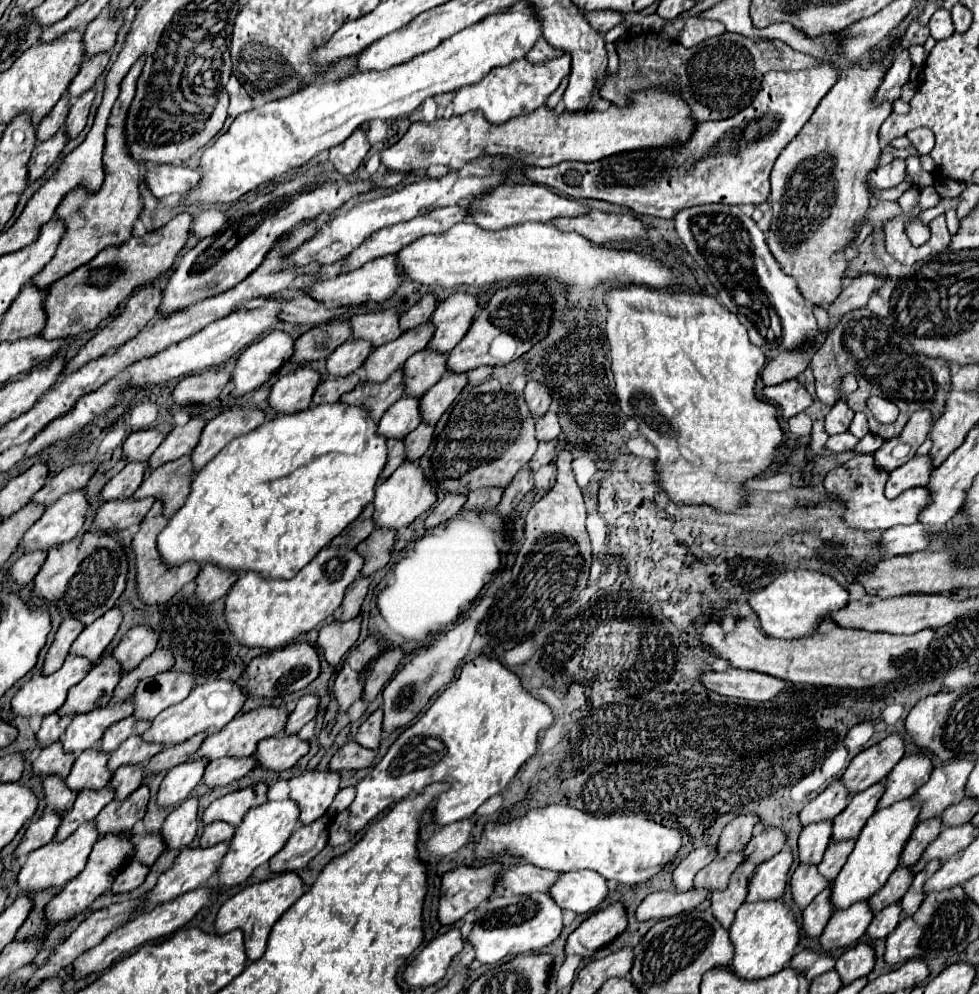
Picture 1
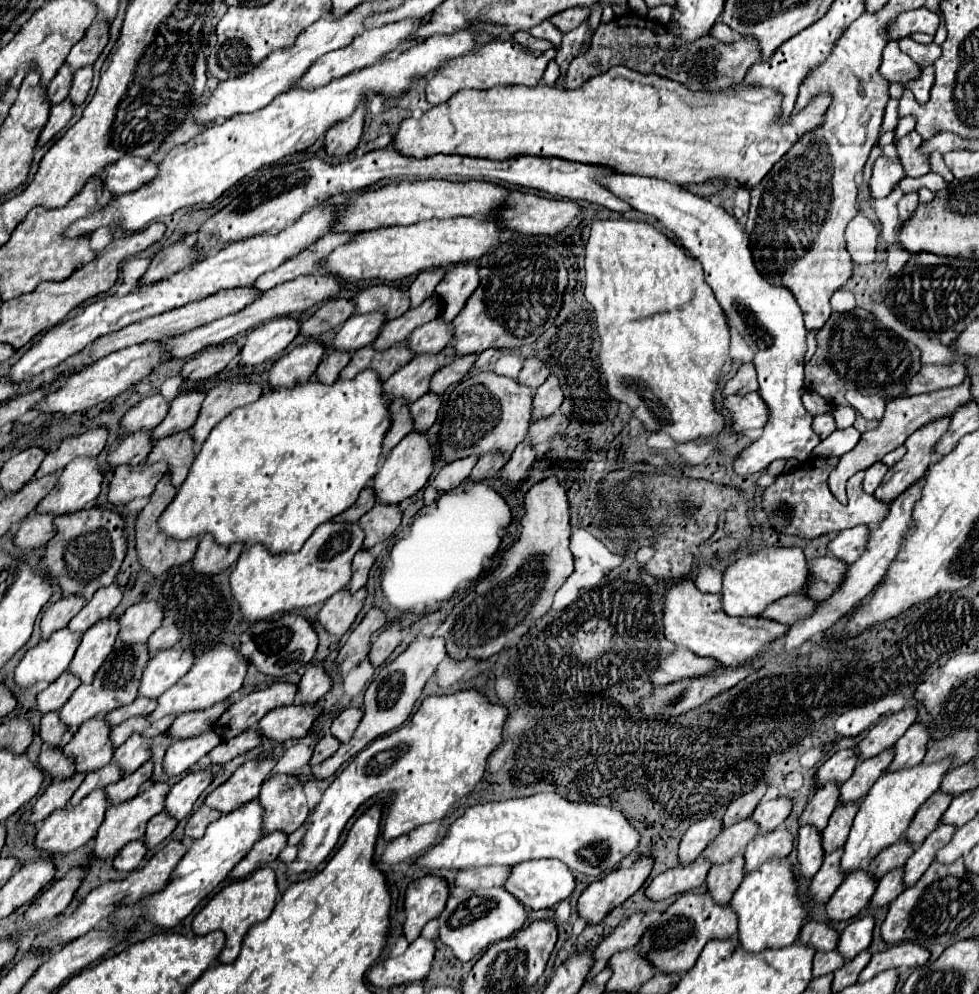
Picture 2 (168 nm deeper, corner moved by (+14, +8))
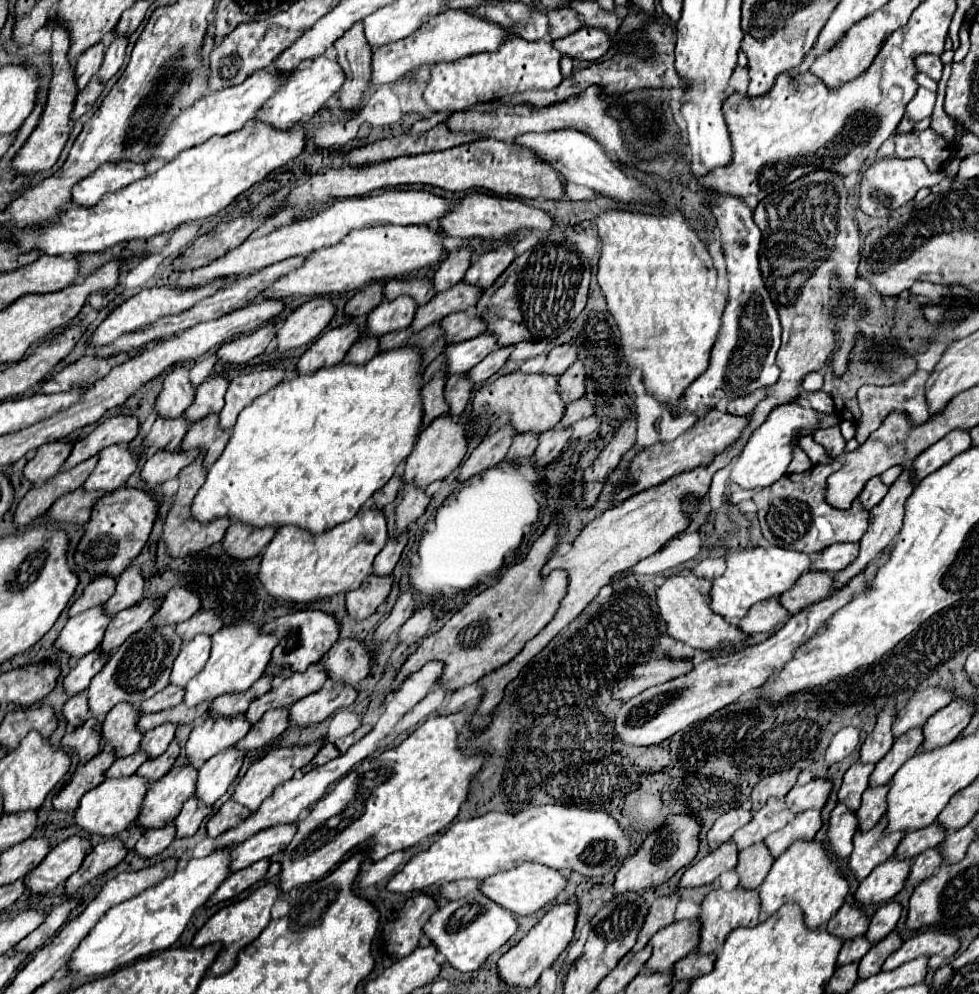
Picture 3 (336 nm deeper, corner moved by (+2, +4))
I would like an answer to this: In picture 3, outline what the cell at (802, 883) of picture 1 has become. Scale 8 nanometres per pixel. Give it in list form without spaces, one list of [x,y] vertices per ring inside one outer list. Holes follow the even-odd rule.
[[[844,803],[836,805],[828,829],[828,843],[836,857],[848,857],[852,853],[852,837],[856,831],[858,831],[856,811],[850,811]]]

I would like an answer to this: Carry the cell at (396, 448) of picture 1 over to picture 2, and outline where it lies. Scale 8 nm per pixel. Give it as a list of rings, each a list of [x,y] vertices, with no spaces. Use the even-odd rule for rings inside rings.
[[[396,403],[394,407],[390,407],[390,413],[392,413],[392,425],[384,437],[384,443],[382,443],[382,455],[388,455],[398,443],[400,439],[404,439],[412,427],[410,427],[410,411],[408,411],[408,405],[406,403]]]

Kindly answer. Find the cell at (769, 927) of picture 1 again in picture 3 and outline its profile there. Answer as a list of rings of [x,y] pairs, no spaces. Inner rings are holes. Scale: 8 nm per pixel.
[[[794,841],[788,851],[784,851],[774,867],[770,869],[768,877],[760,885],[760,899],[762,899],[762,919],[778,911],[784,903],[794,901],[804,911],[804,921],[810,929],[826,925],[828,919],[842,907],[844,897],[848,893],[848,881],[840,871],[836,859],[828,851],[828,847],[820,841]],[[794,859],[794,863],[790,861]]]

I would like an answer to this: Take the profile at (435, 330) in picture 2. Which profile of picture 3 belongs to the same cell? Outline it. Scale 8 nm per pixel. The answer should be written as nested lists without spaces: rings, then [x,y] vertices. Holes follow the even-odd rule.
[[[458,311],[458,313],[450,313],[446,315],[440,323],[446,331],[446,341],[448,343],[460,343],[466,339],[472,339],[480,333],[486,331],[486,323],[482,323],[484,319],[478,317],[474,311]]]

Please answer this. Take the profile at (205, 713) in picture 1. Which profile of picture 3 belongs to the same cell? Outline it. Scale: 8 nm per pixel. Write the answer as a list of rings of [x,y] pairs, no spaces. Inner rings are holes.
[[[242,621],[232,627],[222,627],[212,635],[212,651],[206,667],[190,679],[186,685],[186,705],[194,707],[202,701],[212,701],[224,693],[246,691],[254,681],[264,675],[264,669],[270,661],[272,649],[278,645],[278,637],[272,633],[262,633],[262,623]]]

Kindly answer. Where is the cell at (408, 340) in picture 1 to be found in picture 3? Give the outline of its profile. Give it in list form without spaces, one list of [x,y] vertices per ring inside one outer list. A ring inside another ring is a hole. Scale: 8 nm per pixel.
[[[460,281],[454,287],[450,287],[442,293],[436,293],[436,297],[430,303],[418,307],[416,317],[412,321],[412,329],[414,331],[424,329],[436,321],[442,321],[446,315],[450,315],[454,311],[464,311],[470,307],[476,307],[480,295],[482,295],[482,289],[476,285],[470,285],[466,281]]]

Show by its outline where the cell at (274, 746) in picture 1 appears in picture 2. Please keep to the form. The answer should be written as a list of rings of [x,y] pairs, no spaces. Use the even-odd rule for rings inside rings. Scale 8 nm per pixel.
[[[314,705],[298,707],[278,707],[264,715],[258,723],[258,731],[264,739],[276,741],[276,743],[286,743],[290,739],[300,739],[306,737],[314,719],[318,717],[318,709]]]

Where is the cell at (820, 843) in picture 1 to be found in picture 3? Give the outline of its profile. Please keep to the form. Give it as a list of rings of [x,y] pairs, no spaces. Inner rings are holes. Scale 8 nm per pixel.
[[[854,763],[846,773],[844,773],[844,781],[842,787],[838,791],[838,801],[846,803],[852,811],[856,811],[860,807],[862,801],[862,793],[868,787],[868,777],[874,771],[874,763]]]

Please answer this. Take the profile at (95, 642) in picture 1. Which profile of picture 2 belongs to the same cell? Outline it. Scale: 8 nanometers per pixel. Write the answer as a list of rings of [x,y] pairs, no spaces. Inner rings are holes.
[[[116,583],[98,589],[96,595],[92,597],[92,601],[88,605],[84,605],[84,609],[70,619],[68,629],[74,633],[84,633],[86,629],[90,629],[94,623],[98,623],[100,619],[110,617],[110,613],[116,609],[116,605],[122,599],[122,591]]]

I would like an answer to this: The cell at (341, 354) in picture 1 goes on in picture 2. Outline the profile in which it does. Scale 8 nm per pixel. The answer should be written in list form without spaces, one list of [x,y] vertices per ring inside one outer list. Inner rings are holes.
[[[382,311],[370,315],[352,315],[336,333],[334,349],[354,353],[366,345],[370,345],[382,327]]]

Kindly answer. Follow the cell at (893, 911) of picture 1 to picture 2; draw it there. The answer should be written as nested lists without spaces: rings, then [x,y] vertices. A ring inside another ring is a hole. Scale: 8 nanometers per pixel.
[[[894,869],[894,871],[886,873],[886,875],[878,881],[878,887],[876,887],[876,893],[872,895],[870,905],[874,905],[874,907],[884,907],[884,905],[888,905],[890,901],[894,901],[902,891],[904,891],[904,887],[902,887],[902,869]]]

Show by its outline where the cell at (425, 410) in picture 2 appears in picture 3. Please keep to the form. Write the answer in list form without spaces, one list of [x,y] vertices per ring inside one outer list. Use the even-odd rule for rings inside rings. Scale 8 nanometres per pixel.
[[[466,373],[450,375],[446,383],[446,401],[450,405],[450,415],[460,415],[466,409],[466,403],[472,393],[472,383]]]

